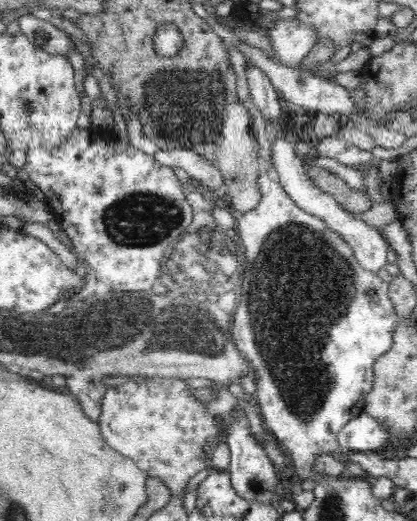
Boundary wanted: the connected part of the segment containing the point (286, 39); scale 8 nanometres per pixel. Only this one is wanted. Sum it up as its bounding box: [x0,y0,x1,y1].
[264,17,318,68]

